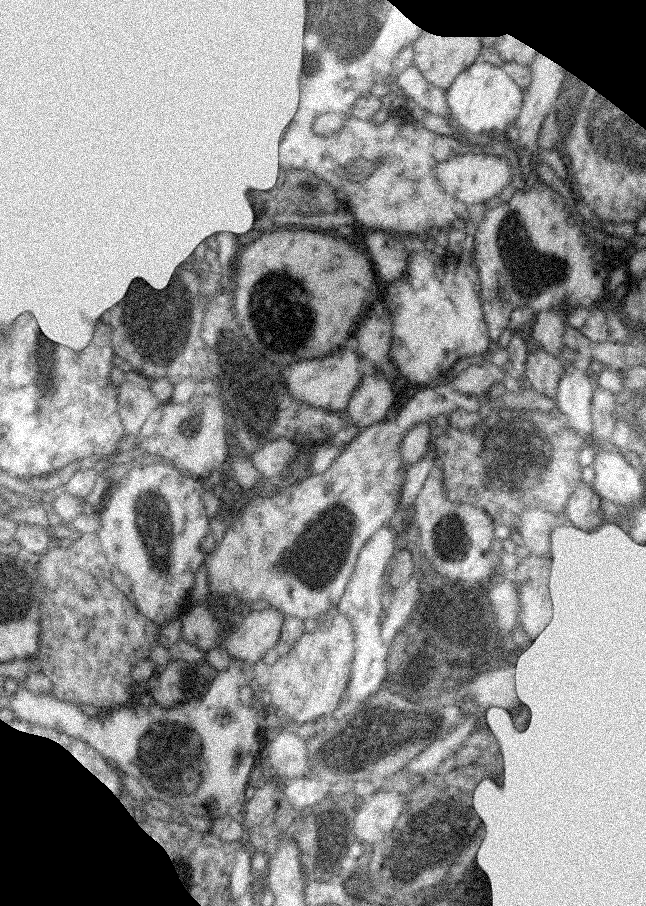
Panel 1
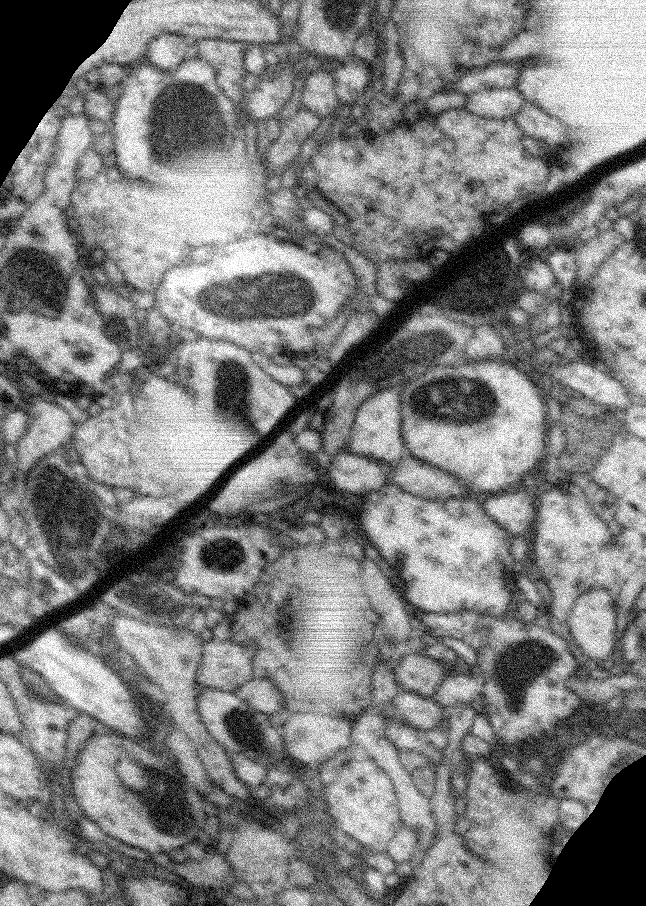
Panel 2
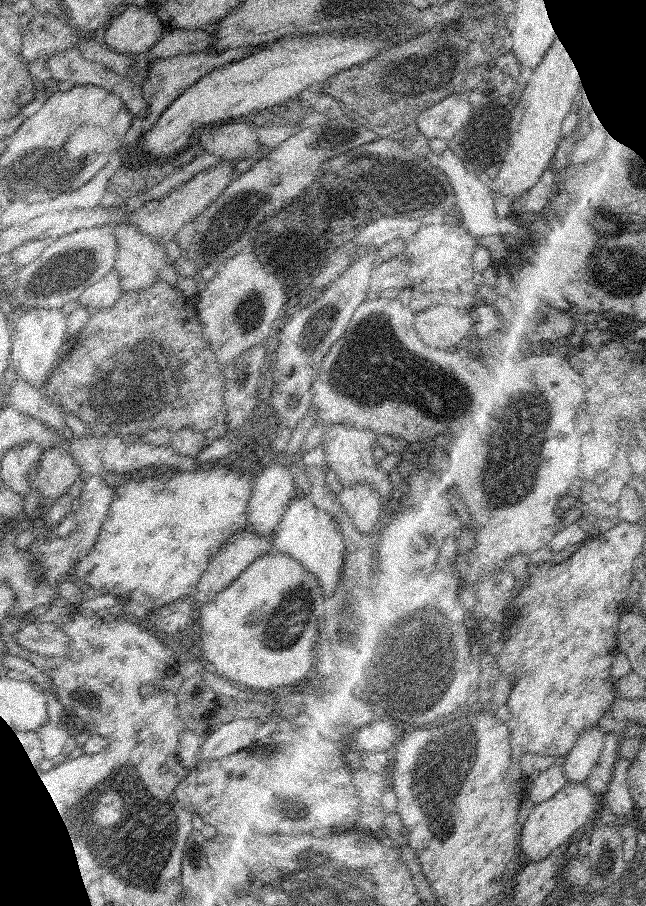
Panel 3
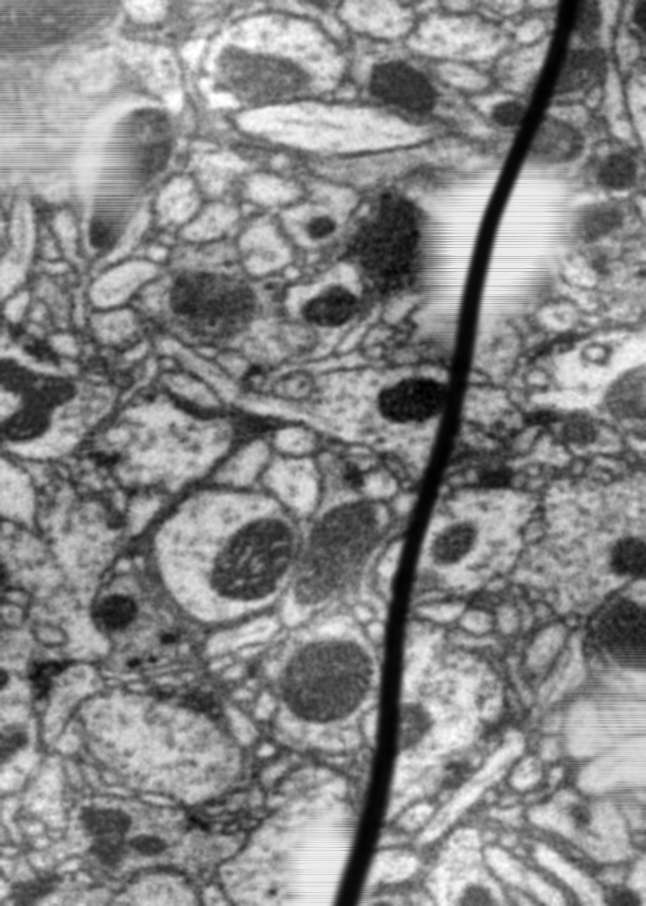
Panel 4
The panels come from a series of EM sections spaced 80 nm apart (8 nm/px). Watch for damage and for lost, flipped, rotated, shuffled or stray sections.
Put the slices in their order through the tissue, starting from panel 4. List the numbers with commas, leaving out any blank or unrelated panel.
4, 1, 2, 3

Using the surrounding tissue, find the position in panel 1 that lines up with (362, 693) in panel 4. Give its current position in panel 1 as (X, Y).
(133, 337)

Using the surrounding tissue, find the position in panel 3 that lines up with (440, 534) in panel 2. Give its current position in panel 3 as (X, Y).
(180, 542)

